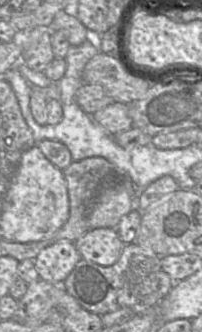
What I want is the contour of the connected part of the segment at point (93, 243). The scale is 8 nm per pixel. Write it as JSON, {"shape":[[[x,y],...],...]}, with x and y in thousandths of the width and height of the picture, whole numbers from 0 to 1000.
{"shape":[[[559,687],[446,690],[371,726],[406,780],[500,801],[569,795],[619,738]]]}

